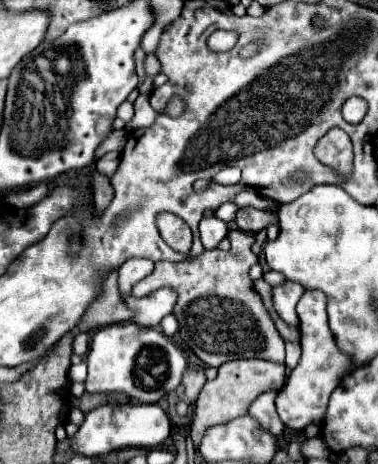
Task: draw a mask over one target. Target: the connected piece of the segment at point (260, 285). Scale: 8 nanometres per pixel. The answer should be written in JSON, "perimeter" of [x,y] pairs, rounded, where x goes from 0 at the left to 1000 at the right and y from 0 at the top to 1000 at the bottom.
{"perimeter":[[[685,599],[685,603],[675,603],[675,625],[680,625],[685,638],[696,642],[696,655],[701,655],[706,672],[717,677],[722,694],[733,694],[733,690],[738,690],[738,677],[733,677],[728,664],[722,664],[722,621],[717,621],[696,599]]]}

